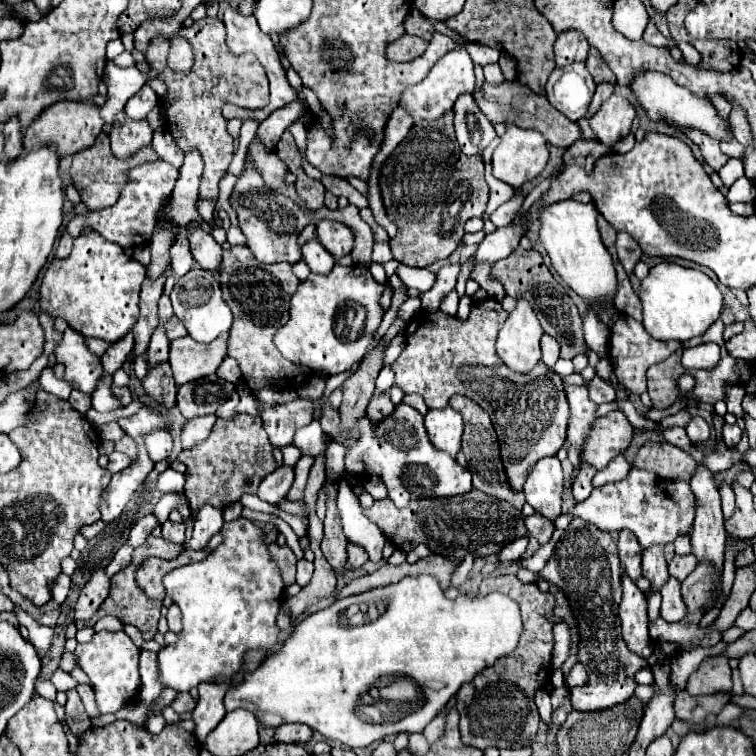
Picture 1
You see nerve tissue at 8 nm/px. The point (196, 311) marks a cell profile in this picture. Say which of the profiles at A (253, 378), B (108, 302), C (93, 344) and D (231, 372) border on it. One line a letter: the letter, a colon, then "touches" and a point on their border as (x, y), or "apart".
A: touches (226, 304)
B: apart
C: apart
D: apart

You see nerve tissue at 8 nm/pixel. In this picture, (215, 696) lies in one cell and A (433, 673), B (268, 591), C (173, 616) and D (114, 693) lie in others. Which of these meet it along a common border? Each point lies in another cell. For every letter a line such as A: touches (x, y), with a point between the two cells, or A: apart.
A: touches (223, 698)
B: touches (213, 682)
C: apart
D: apart

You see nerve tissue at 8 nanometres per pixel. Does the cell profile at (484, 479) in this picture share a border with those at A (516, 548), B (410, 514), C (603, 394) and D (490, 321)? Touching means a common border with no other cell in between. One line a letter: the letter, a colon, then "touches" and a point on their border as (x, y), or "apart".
A: apart
B: touches (497, 497)
C: apart
D: touches (495, 433)

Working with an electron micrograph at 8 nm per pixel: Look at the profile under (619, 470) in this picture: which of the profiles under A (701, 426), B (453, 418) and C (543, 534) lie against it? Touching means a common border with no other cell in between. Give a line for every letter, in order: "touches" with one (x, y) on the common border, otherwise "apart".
A: apart
B: apart
C: apart

